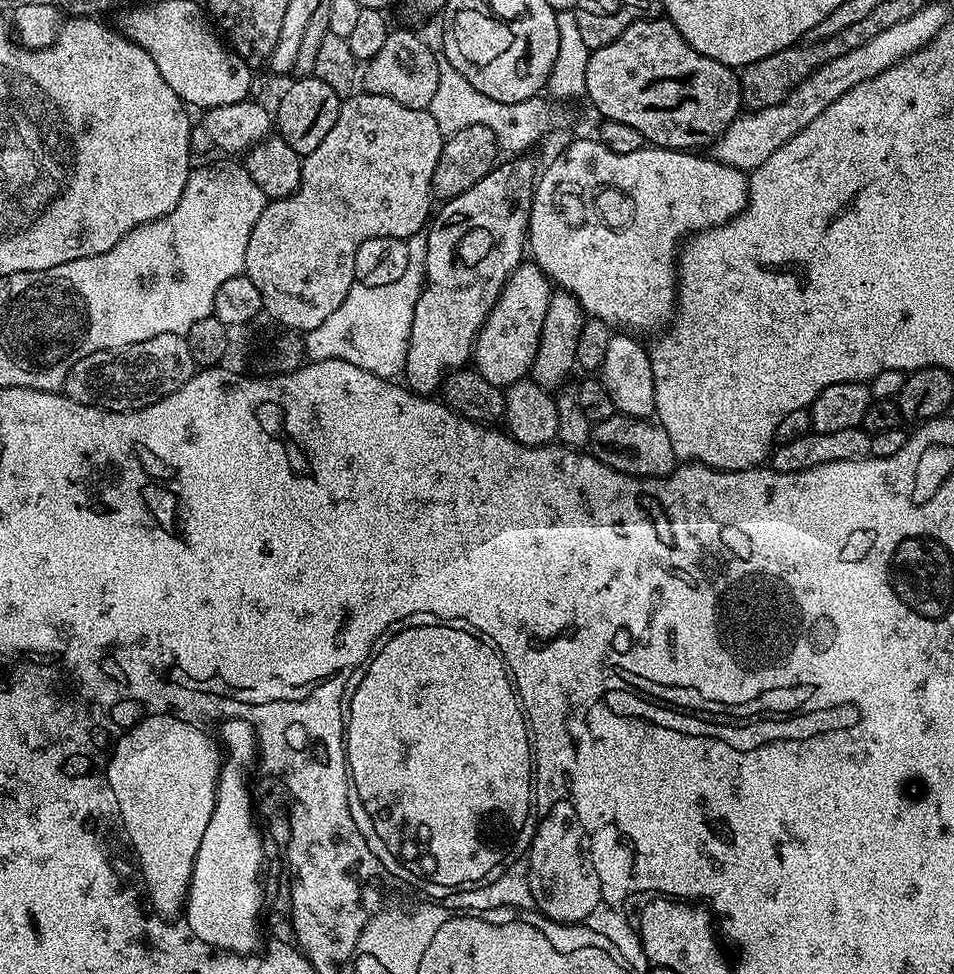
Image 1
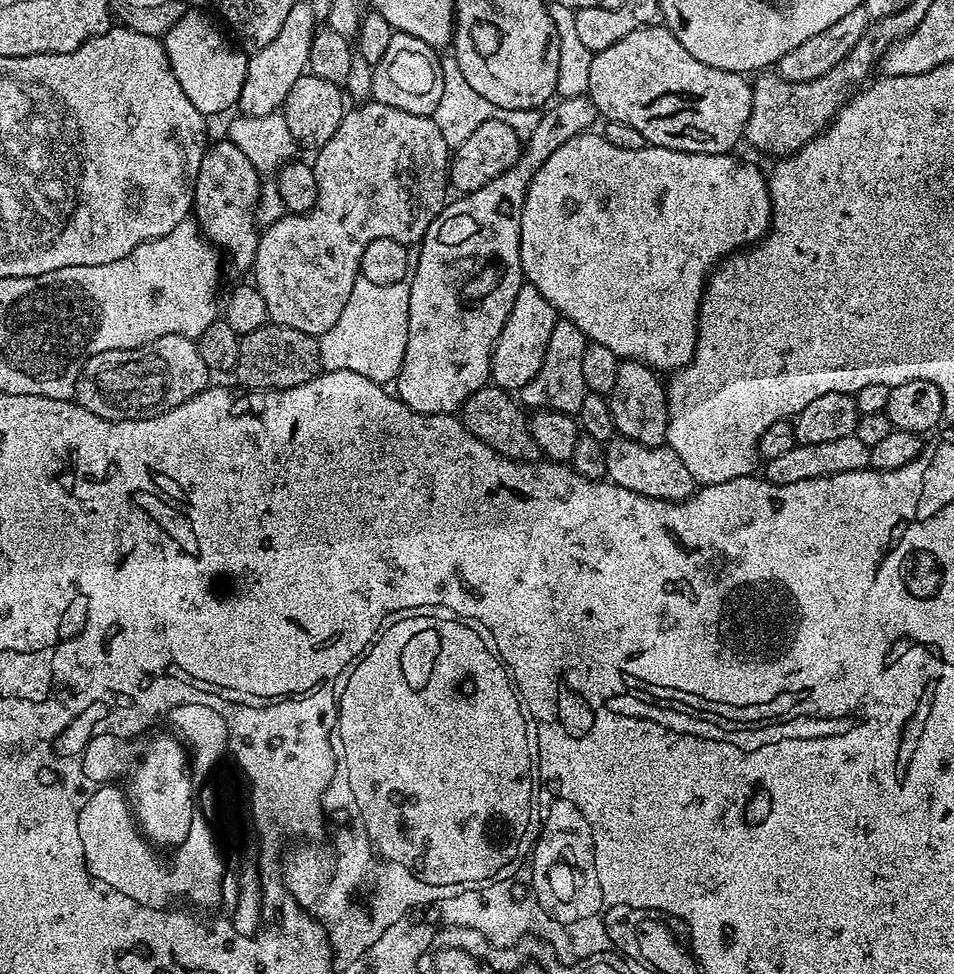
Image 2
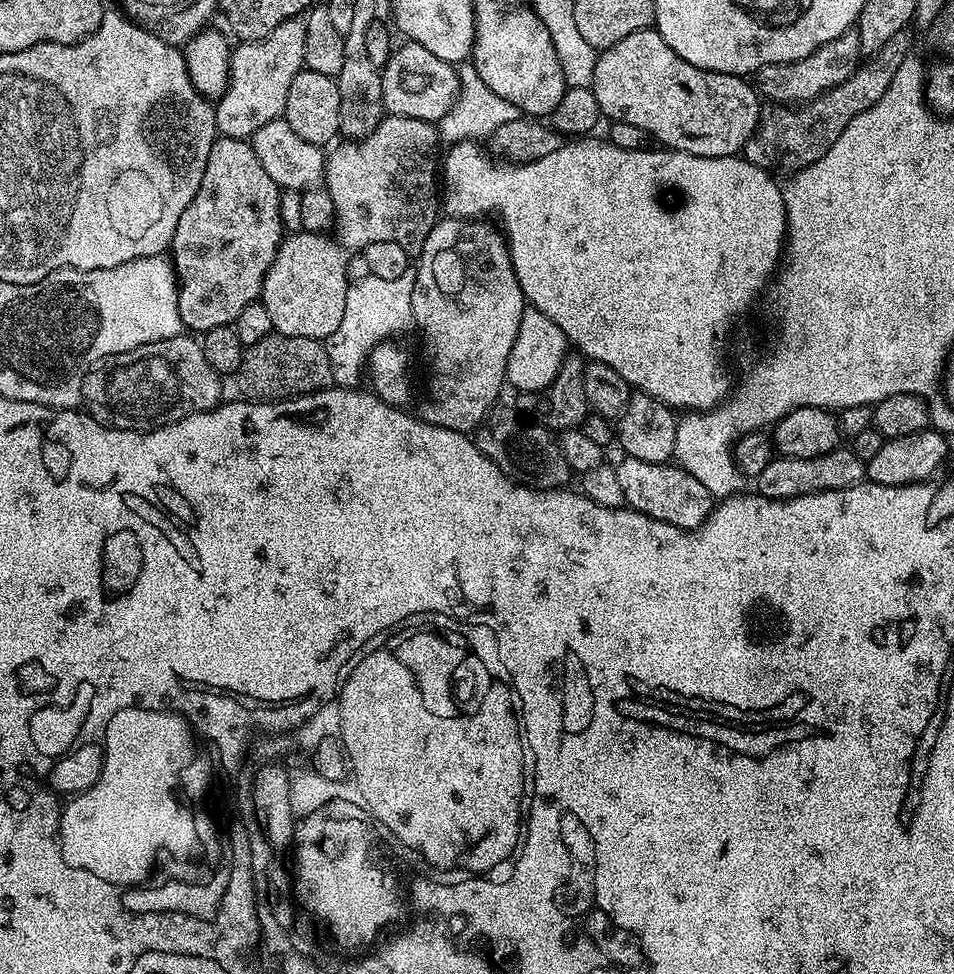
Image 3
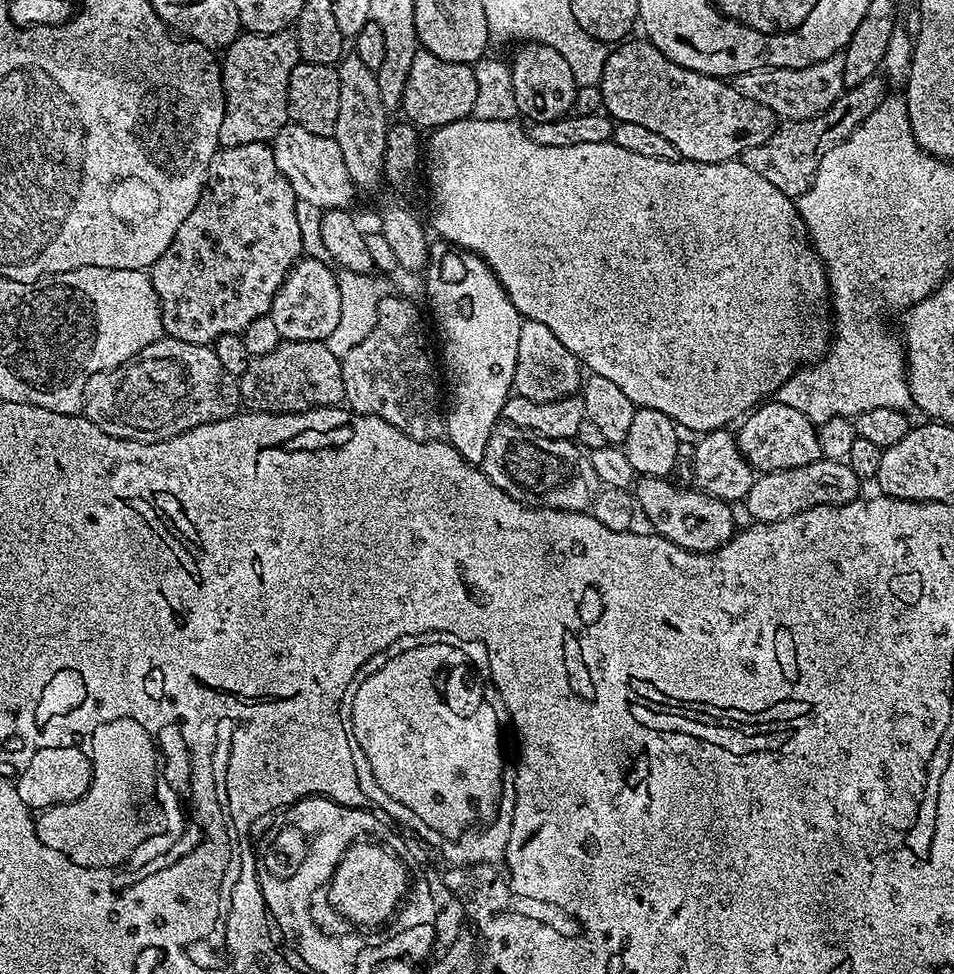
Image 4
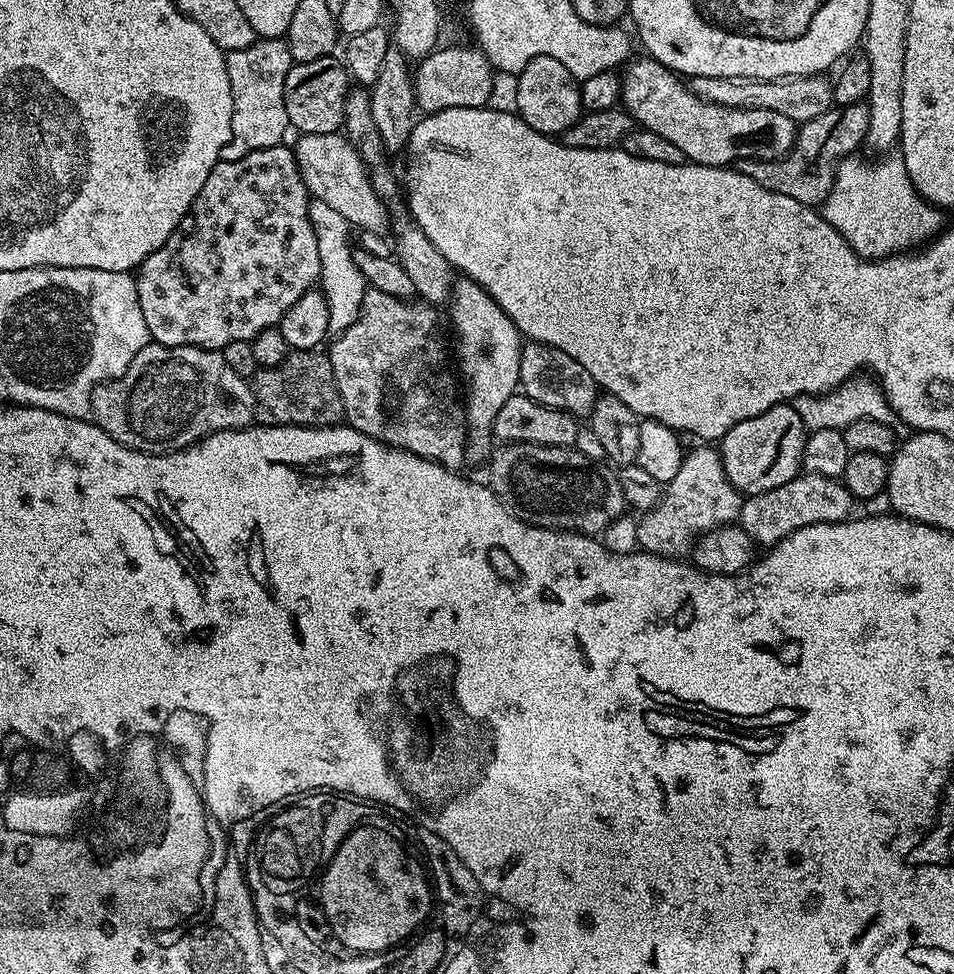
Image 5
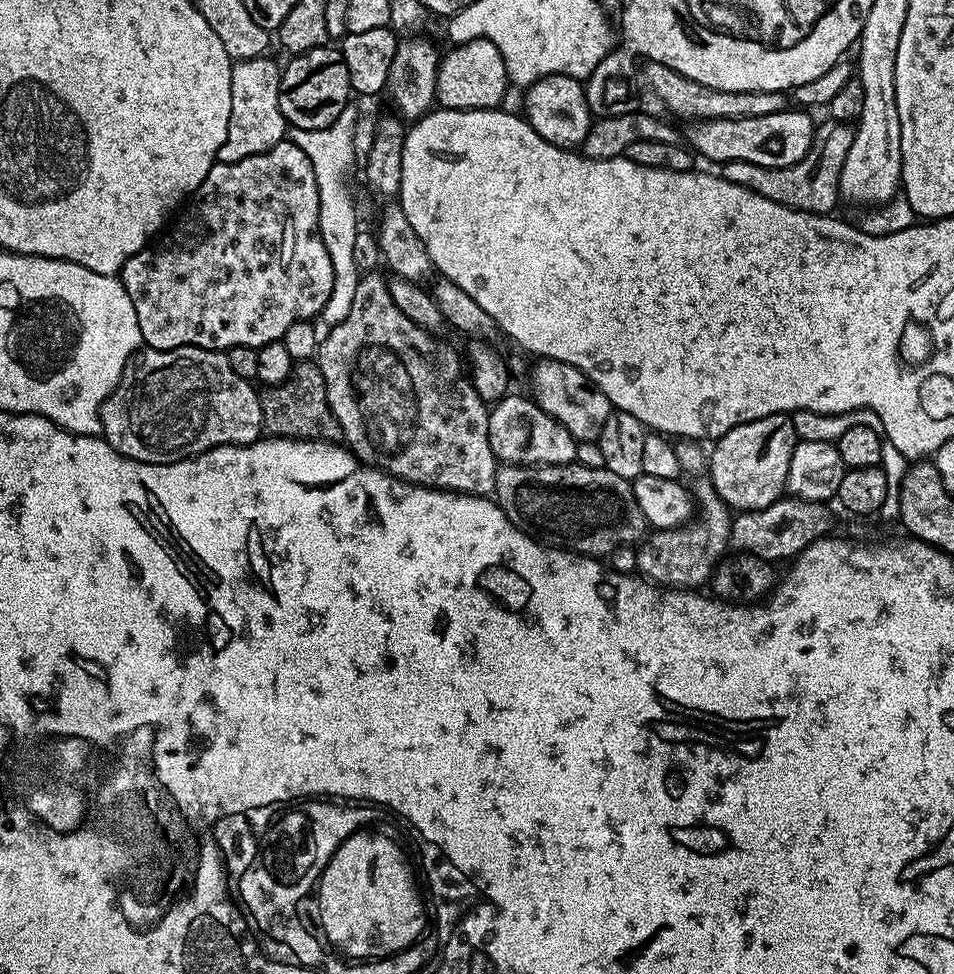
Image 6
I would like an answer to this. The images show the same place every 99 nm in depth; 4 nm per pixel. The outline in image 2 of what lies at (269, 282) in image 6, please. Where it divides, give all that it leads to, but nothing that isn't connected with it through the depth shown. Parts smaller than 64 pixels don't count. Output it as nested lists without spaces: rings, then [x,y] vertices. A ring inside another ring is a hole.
[[[220,138],[217,144],[209,143],[204,150],[202,166],[198,170],[198,178],[194,181],[194,219],[200,225],[200,231],[238,271],[247,273],[254,262],[254,254],[258,250],[261,229],[256,228],[256,212],[252,207],[260,200],[261,173],[238,150],[238,146],[231,144],[226,138]]]

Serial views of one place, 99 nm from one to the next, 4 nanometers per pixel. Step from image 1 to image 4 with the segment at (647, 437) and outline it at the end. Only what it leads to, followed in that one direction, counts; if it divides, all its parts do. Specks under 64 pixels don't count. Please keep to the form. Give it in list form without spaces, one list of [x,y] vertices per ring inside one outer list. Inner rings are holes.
[[[642,476],[635,481],[634,499],[636,507],[649,520],[651,531],[664,536],[670,542],[691,552],[716,552],[732,539],[738,531],[733,505],[727,500],[709,496],[695,487],[679,488],[671,479],[662,476]]]

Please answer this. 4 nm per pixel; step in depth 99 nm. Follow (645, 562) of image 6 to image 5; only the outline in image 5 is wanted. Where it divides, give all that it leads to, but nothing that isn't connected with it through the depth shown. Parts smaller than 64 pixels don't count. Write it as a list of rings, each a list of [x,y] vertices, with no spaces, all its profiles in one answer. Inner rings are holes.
[[[696,446],[687,453],[678,466],[678,474],[670,478],[663,489],[660,501],[636,521],[638,545],[655,556],[684,558],[691,553],[696,541],[706,532],[739,521],[745,497],[726,478],[726,470],[720,461],[720,453],[712,446]]]

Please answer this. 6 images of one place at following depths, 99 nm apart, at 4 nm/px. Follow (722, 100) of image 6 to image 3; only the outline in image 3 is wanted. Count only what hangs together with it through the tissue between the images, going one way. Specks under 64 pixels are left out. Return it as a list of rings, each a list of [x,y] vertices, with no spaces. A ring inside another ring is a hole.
[[[849,30],[834,38],[832,42],[826,42],[826,46],[818,46],[818,50],[814,50],[801,60],[789,64],[762,66],[754,74],[754,84],[765,101],[799,106],[846,82],[846,78],[850,78],[850,74],[854,74],[861,63],[862,53],[858,34],[855,30]]]

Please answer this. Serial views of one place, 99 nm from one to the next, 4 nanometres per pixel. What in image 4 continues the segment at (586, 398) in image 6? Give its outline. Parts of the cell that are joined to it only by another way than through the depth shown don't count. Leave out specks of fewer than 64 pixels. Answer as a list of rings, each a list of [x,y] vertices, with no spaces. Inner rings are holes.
[[[525,319],[518,334],[518,366],[514,366],[515,395],[534,398],[534,402],[554,402],[567,396],[577,395],[582,388],[582,365],[558,337],[542,322]]]

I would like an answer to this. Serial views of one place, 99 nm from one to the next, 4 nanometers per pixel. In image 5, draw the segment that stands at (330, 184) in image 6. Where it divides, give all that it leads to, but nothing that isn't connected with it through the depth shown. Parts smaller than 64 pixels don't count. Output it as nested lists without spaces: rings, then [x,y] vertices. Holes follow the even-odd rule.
[[[309,199],[308,217],[310,226],[314,226],[314,238],[318,238],[318,258],[320,259],[320,279],[319,287],[324,293],[326,304],[330,310],[329,333],[339,334],[344,332],[358,318],[362,298],[366,291],[364,275],[362,270],[354,262],[352,253],[354,244],[348,241],[350,226],[338,210],[331,206],[326,206],[326,202]]]

